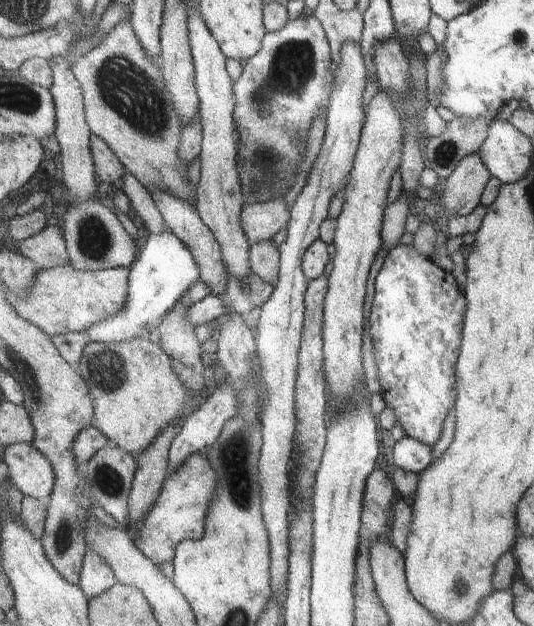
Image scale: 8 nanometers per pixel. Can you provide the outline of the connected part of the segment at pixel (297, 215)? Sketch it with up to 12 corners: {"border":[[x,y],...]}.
{"border":[[359,43],[341,51],[327,129],[276,246],[256,327],[268,397],[261,508],[271,588],[288,594],[303,272],[367,118]]}

